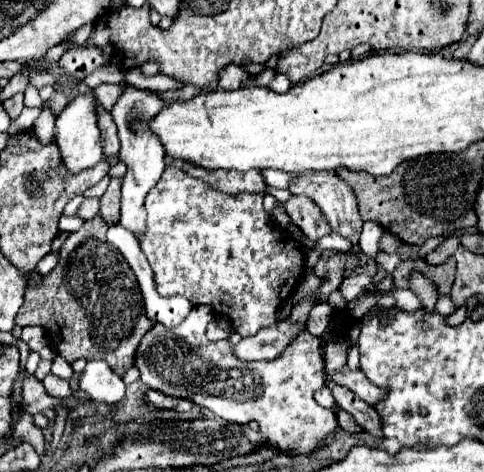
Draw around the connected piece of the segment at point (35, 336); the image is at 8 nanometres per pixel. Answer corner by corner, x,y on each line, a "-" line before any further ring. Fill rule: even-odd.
26,326
22,330
22,336
20,336
28,346
30,350
34,352
40,352
42,358
54,358
56,354
56,348
52,348
52,340
48,340
44,328
36,328
36,326

